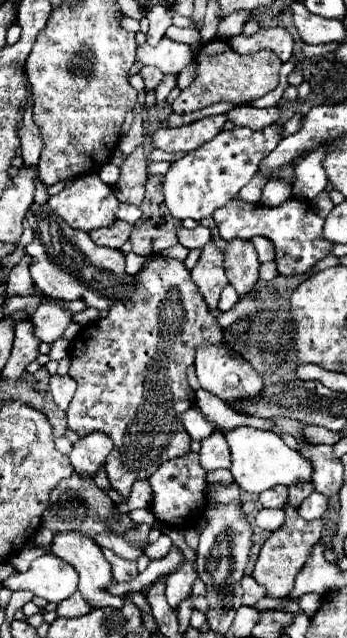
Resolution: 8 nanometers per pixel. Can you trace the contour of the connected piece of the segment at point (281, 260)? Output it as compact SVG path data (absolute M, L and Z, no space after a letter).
M291 197L285 203L281 203L279 207L263 207L263 205L253 205L253 203L233 198L225 205L225 209L219 209L213 215L213 219L219 227L219 235L225 241L231 241L234 238L247 241L255 235L263 235L263 237L271 239L273 245L275 245L277 271L281 275L301 275L301 273L305 273L319 259L323 259L331 249L331 243L321 237L323 219L313 211L309 201L303 201L303 199Z

